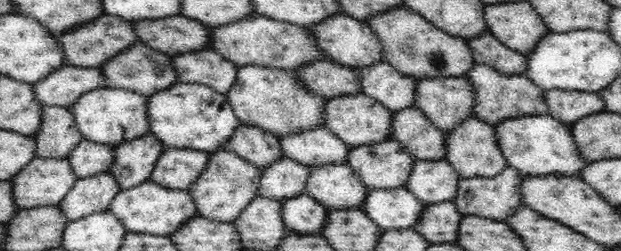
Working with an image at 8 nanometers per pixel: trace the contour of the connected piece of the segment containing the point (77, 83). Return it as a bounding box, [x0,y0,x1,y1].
[32,64,105,109]

